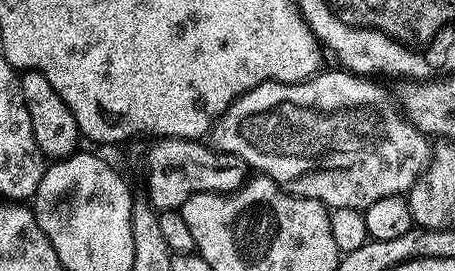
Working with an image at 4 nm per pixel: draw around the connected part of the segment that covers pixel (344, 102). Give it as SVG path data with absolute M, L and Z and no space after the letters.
M343 68L335 69L325 69L323 72L307 78L305 82L263 82L258 84L250 92L246 92L236 100L228 111L216 121L216 125L210 131L210 138L213 138L211 141L214 143L215 149L225 150L228 154L238 156L253 171L259 172L265 178L273 178L275 182L281 183L289 194L296 194L299 198L318 200L323 206L329 208L354 208L362 212L367 206L374 204L374 200L382 200L385 196L394 196L395 194L407 195L412 186L419 181L420 175L427 169L434 150L430 145L429 135L422 133L411 119L402 113L397 99L395 102L376 83L379 81L369 80L367 77L353 74Z

